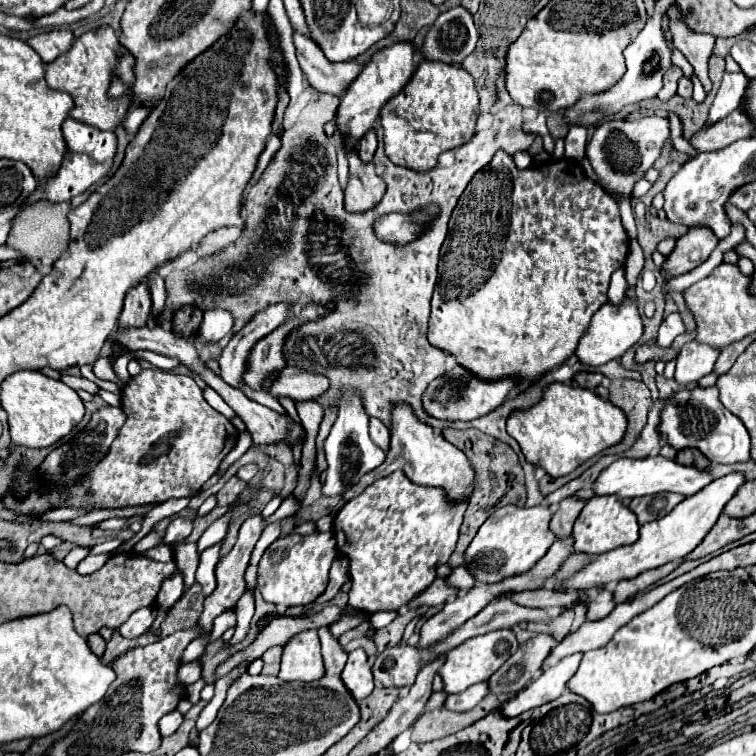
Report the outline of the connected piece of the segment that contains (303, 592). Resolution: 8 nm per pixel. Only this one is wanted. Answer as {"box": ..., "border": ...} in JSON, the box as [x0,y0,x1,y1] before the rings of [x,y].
{"box":[258,532,336,606],"border":[[[332,532],[326,534],[292,534],[286,538],[278,538],[268,546],[260,564],[258,564],[258,584],[262,598],[276,606],[308,606],[312,604],[328,586],[328,570],[336,560],[336,540]]]}

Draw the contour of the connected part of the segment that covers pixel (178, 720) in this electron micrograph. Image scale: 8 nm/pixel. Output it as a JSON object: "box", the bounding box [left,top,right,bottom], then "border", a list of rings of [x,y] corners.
{"box":[160,710,184,736],"border":[[[178,710],[168,712],[168,714],[160,720],[160,734],[162,734],[162,736],[172,736],[172,734],[180,728],[182,722],[184,722],[184,716],[182,716]]]}

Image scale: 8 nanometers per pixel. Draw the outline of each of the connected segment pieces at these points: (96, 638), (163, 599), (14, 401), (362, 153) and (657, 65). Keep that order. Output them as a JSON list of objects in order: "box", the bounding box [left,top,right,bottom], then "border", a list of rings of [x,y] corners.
[{"box":[86,634,106,658],"border":[[[92,634],[92,636],[88,636],[88,638],[86,638],[86,642],[88,642],[88,648],[90,648],[98,658],[104,654],[106,642],[104,642],[104,638],[102,638],[100,634]]]},{"box":[158,572,184,612],"border":[[[176,572],[172,578],[164,580],[162,590],[160,590],[160,594],[158,594],[158,606],[166,612],[166,610],[182,596],[182,592],[184,592],[182,576],[180,576],[180,572]]]},{"box":[2,370,84,448],"border":[[[22,370],[2,382],[2,408],[8,412],[12,442],[26,448],[52,446],[84,418],[80,396],[64,382],[52,380],[38,370]]]},{"box":[358,130,376,162],"border":[[[370,130],[370,132],[360,140],[358,156],[360,156],[360,160],[370,162],[372,156],[374,156],[374,152],[376,152],[376,134],[374,134],[374,130]]]},{"box":[564,4,672,128],"border":[[[662,4],[654,6],[654,18],[650,18],[644,26],[644,30],[636,36],[636,40],[624,50],[624,58],[626,58],[626,72],[624,76],[618,80],[616,86],[600,92],[600,94],[588,94],[582,96],[574,106],[564,110],[566,116],[566,126],[582,126],[582,128],[592,128],[596,124],[600,124],[604,118],[618,114],[624,106],[628,104],[636,104],[640,100],[646,98],[654,98],[660,88],[662,88],[662,76],[666,72],[666,68],[672,64],[670,62],[670,50],[664,42],[662,36],[662,28],[660,28],[660,14],[664,12]]]}]

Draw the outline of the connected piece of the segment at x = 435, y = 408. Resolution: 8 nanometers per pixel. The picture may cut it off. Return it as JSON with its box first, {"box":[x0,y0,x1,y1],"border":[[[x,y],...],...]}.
{"box":[422,366,518,422],"border":[[[456,366],[450,372],[446,372],[444,376],[432,380],[432,384],[424,390],[424,404],[422,406],[428,416],[438,418],[438,420],[446,420],[446,422],[476,420],[476,418],[486,416],[488,412],[496,410],[504,402],[508,392],[516,386],[518,386],[516,380],[498,380],[498,382],[476,380],[476,376],[472,376],[464,368]]]}

